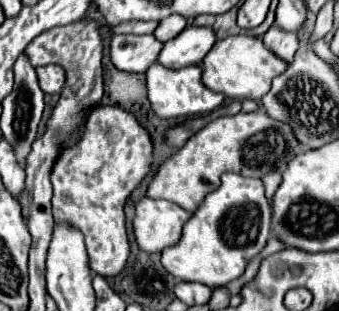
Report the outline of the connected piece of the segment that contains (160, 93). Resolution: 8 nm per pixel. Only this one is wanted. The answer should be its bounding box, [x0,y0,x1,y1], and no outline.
[147,64,225,120]

